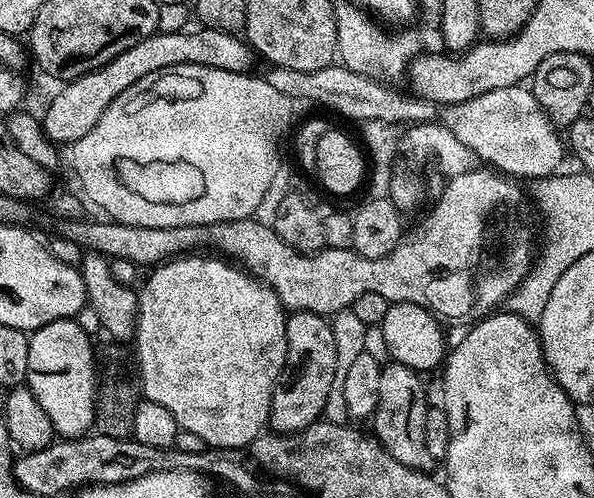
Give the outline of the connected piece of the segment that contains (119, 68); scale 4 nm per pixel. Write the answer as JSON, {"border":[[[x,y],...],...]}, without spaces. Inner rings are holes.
{"border":[[[202,27],[196,30],[196,33],[156,31],[141,39],[141,43],[129,47],[129,51],[121,51],[121,55],[117,55],[100,69],[94,69],[92,73],[86,73],[75,81],[66,82],[60,88],[63,90],[52,99],[47,114],[41,117],[48,140],[60,146],[70,146],[79,141],[95,126],[105,107],[113,103],[118,93],[128,89],[137,79],[156,73],[159,69],[168,69],[174,65],[204,65],[221,71],[245,73],[252,68],[250,65],[253,53],[242,36]]]}

